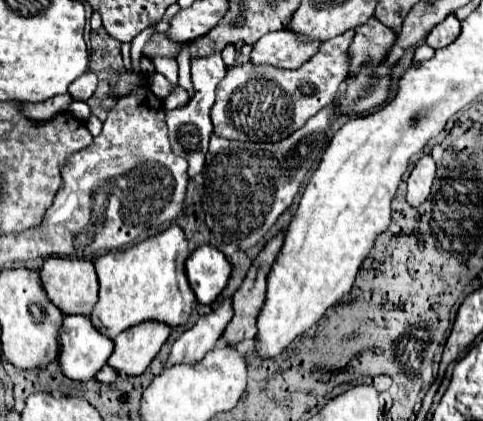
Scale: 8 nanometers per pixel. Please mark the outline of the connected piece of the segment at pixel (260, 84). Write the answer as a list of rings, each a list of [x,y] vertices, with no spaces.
[[[353,29],[325,41],[317,55],[313,55],[299,69],[255,65],[251,61],[227,67],[225,77],[217,85],[215,105],[211,107],[215,135],[231,141],[267,143],[281,141],[295,133],[309,117],[313,117],[321,107],[329,105],[337,97],[339,85],[347,79],[349,73],[347,47],[351,37]]]

